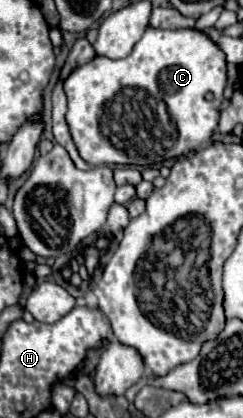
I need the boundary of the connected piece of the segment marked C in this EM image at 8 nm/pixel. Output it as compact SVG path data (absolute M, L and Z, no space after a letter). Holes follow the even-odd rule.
M147 28L143 38L135 44L133 52L127 58L121 60L111 60L105 56L95 56L89 64L77 68L67 80L65 80L65 94L67 94L67 126L69 132L73 136L73 142L81 154L81 158L91 164L91 166L111 166L111 164L135 164L135 166L151 166L151 164L159 164L163 160L169 158L177 158L183 156L195 148L199 148L201 144L209 142L211 134L217 128L217 120L219 120L219 106L223 102L223 90L227 86L227 66L225 66L225 54L219 50L219 46L205 36L203 32L195 30L195 28L185 28L185 30L157 30L157 28ZM211 92L215 98L213 102L205 100L205 94Z

